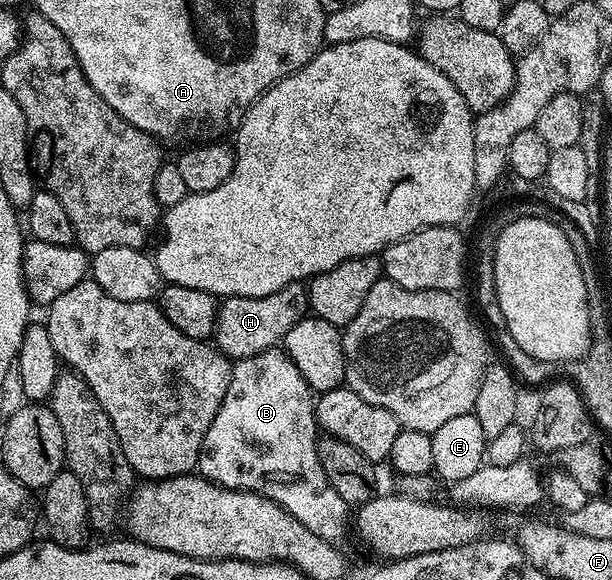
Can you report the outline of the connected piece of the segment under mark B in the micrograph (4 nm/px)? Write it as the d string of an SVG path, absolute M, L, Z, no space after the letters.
M284 349L264 350L255 356L239 358L233 362L231 384L227 384L227 396L223 396L223 404L219 404L219 412L215 412L211 428L207 428L207 436L203 436L197 470L201 477L216 486L226 486L229 490L246 490L270 498L272 502L291 512L291 516L295 516L299 524L307 524L307 528L311 528L311 532L315 532L320 538L336 543L345 530L347 507L339 492L331 488L319 464L318 437L315 398L299 368L295 368Z

